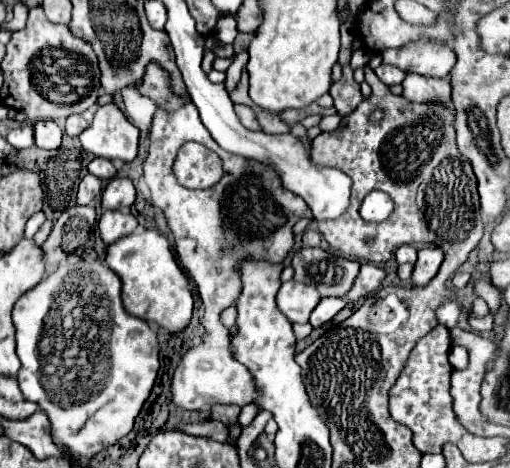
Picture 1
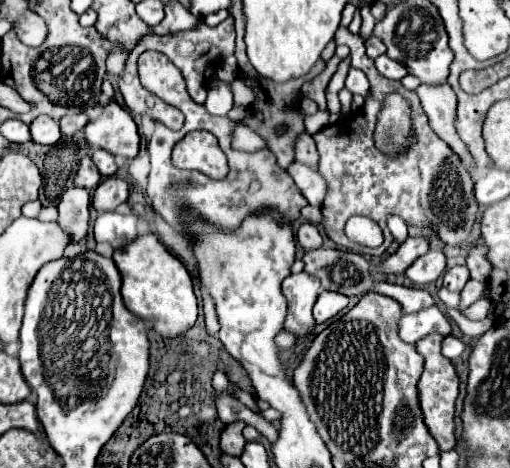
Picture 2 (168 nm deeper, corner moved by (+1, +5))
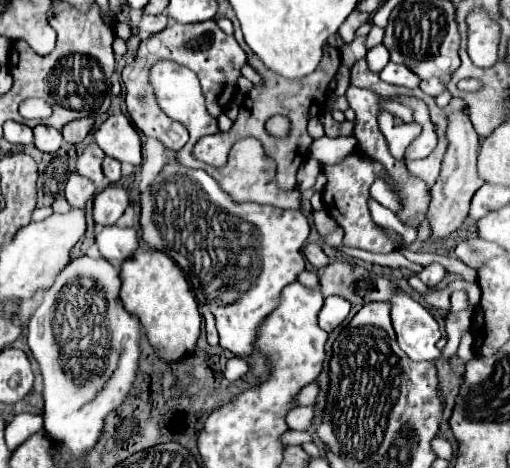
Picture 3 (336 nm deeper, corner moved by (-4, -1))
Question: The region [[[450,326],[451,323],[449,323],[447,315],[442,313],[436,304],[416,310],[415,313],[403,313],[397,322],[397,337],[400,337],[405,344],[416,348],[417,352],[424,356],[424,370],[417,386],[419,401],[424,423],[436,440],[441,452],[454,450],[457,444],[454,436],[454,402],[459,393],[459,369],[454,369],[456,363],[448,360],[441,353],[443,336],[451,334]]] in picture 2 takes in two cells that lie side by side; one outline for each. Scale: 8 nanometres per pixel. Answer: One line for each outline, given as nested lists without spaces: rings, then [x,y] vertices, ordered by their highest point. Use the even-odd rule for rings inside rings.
[[[435,304],[416,310],[415,313],[403,313],[397,322],[397,337],[415,348],[421,340],[424,340],[424,337],[431,333],[450,335],[450,326],[447,315],[442,313]]]
[[[431,333],[424,337],[419,344],[416,345],[416,350],[420,355],[424,356],[424,370],[420,380],[418,381],[419,401],[424,417],[424,423],[428,427],[430,434],[436,440],[439,451],[451,451],[455,449],[455,423],[454,423],[454,402],[458,397],[459,369],[454,369],[454,361],[448,360],[441,353],[441,344],[443,335]]]

